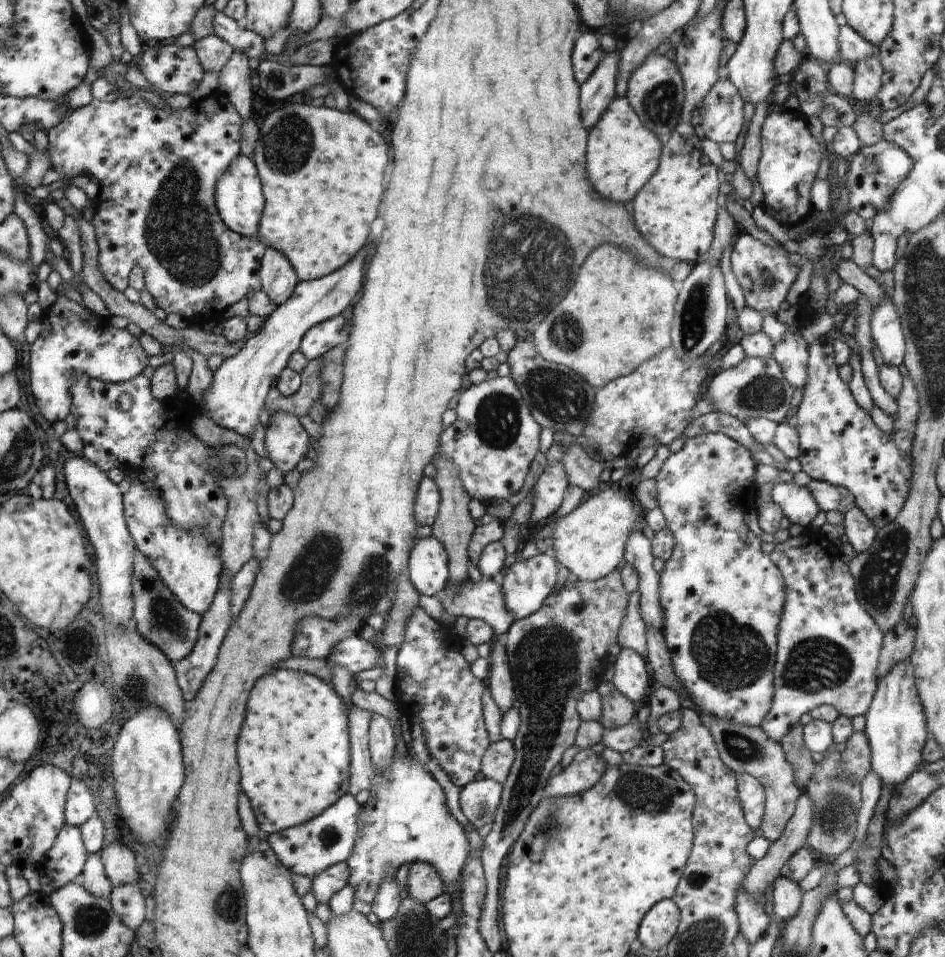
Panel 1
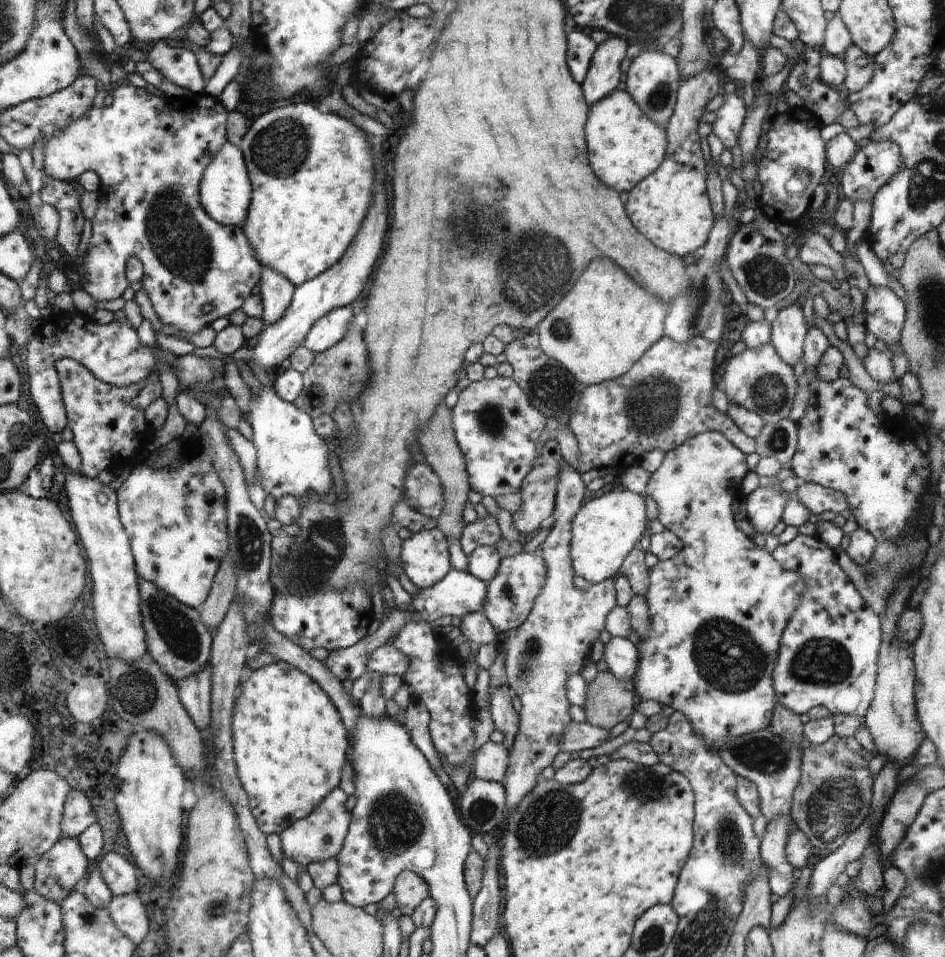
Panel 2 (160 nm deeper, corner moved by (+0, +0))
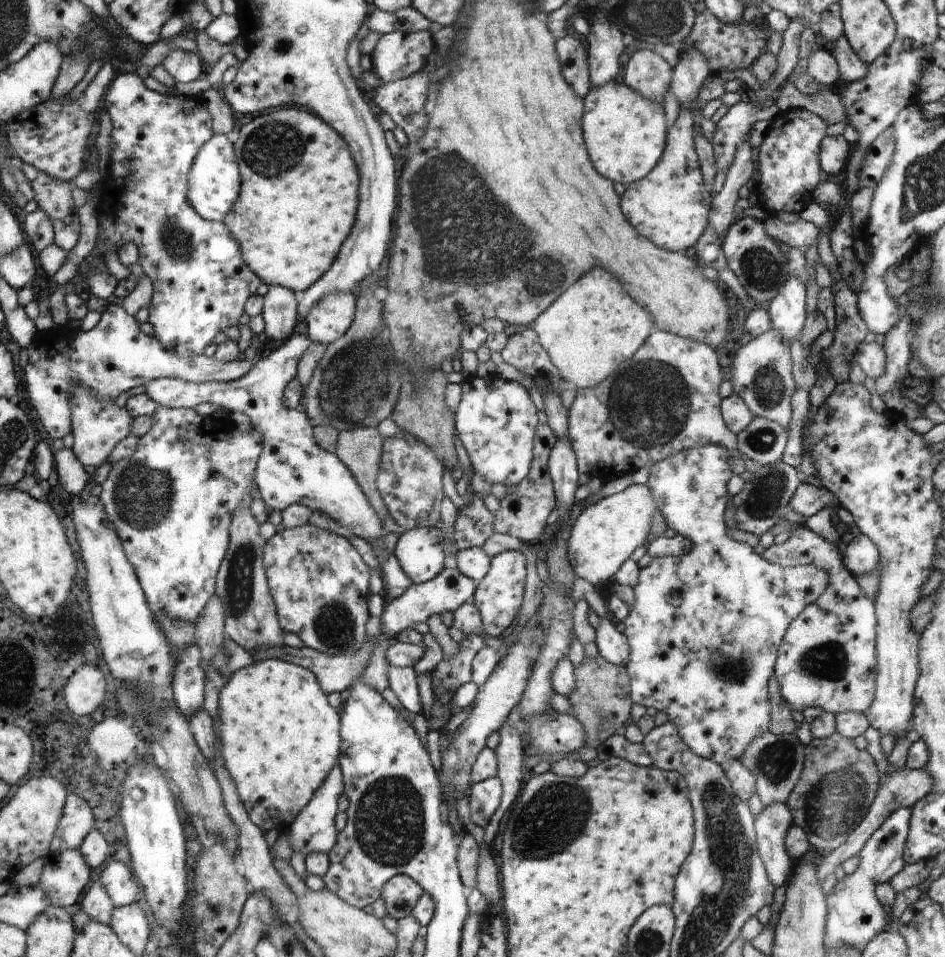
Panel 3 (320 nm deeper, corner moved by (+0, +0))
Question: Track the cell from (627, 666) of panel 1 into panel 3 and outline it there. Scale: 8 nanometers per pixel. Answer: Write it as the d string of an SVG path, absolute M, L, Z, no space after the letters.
M601 618L598 627L595 628L595 643L602 658L609 663L625 666L631 650L626 635L616 629L615 623L612 618Z

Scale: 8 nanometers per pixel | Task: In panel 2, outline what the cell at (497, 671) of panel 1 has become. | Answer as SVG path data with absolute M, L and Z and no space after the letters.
M507 684L495 690L489 700L495 730L500 730L504 734L504 739L501 743L510 752L519 729L519 713L512 707L512 697L509 694Z

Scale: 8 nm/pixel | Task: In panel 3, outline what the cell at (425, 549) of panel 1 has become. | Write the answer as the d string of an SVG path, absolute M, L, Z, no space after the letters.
M416 527L400 534L393 553L414 584L434 579L444 568L444 535L436 527Z

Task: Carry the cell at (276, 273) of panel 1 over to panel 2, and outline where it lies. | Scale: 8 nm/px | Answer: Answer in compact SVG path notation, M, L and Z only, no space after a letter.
M263 267L259 284L263 302L261 319L264 324L271 325L282 319L288 307L291 306L296 286L282 273L268 267Z

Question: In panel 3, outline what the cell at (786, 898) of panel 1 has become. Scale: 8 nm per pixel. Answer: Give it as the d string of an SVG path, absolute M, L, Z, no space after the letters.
M784 803L764 807L754 819L755 847L759 850L767 877L775 888L788 882L794 865L785 847L785 838L792 825L791 812Z

